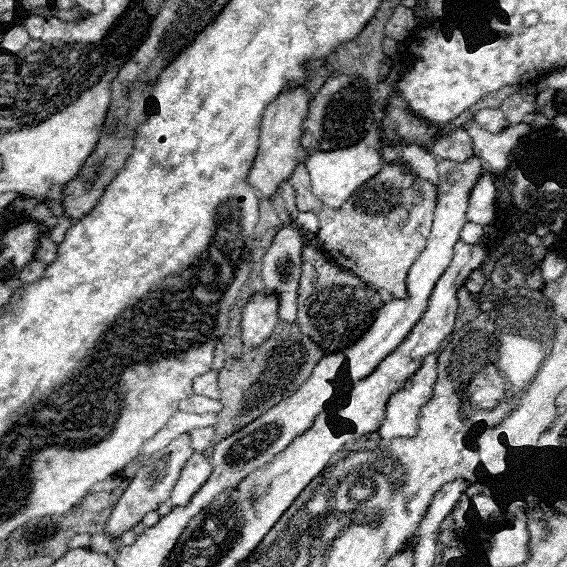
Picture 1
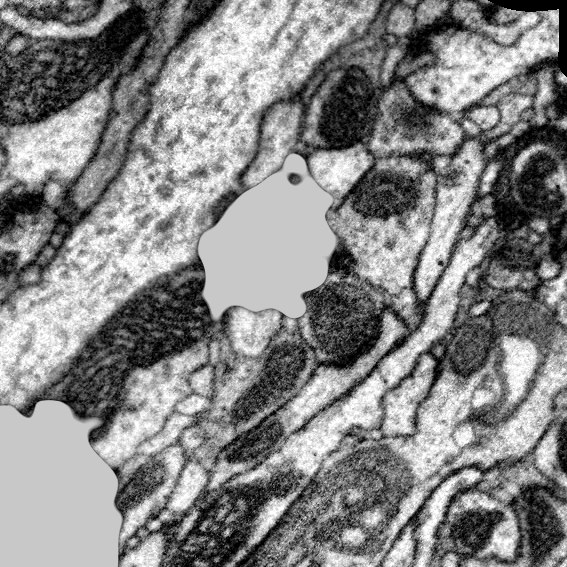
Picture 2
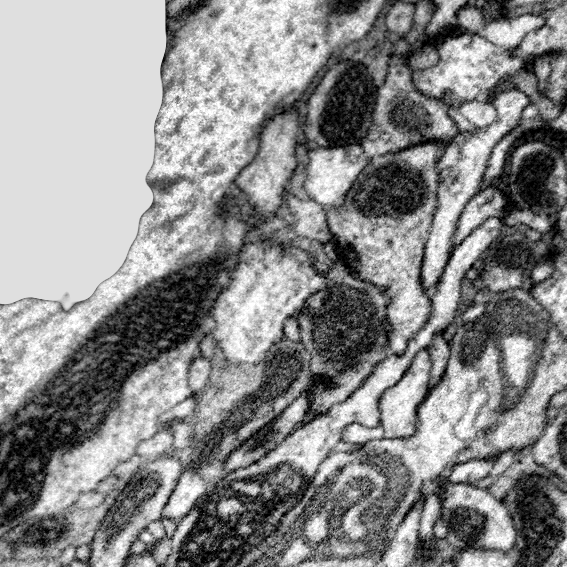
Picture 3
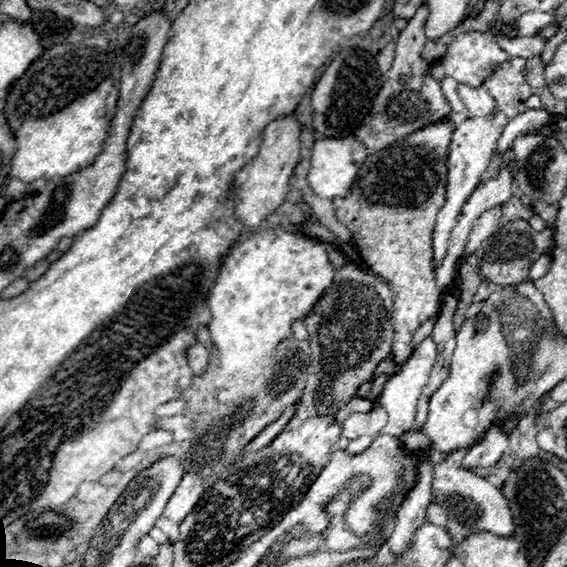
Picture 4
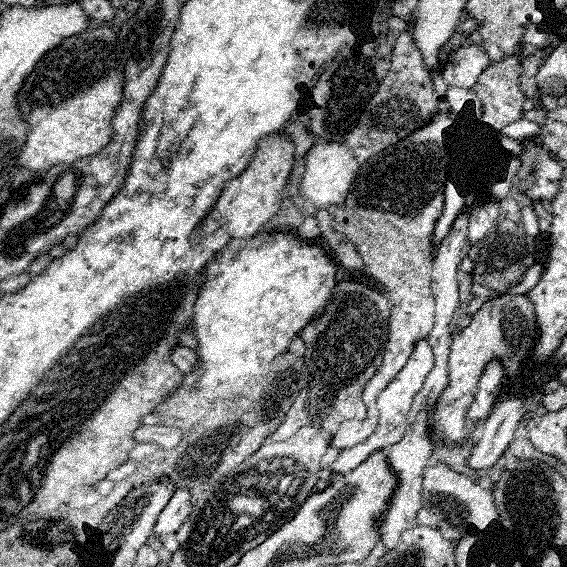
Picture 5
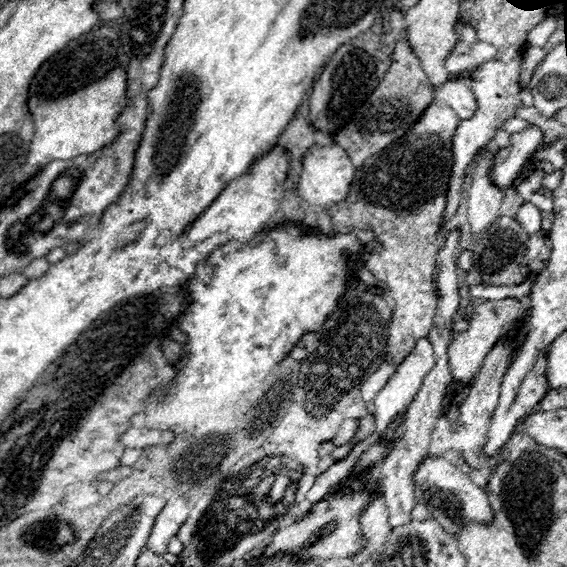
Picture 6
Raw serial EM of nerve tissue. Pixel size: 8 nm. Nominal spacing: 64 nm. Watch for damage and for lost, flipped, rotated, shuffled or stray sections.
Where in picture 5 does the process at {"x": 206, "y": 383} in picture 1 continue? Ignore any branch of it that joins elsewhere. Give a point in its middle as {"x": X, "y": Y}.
{"x": 183, "y": 358}

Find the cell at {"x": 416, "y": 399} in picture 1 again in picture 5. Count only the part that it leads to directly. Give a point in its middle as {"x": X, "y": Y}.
{"x": 395, "y": 402}

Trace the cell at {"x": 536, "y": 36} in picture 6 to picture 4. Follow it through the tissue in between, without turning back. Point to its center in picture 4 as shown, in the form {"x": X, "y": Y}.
{"x": 528, "y": 25}

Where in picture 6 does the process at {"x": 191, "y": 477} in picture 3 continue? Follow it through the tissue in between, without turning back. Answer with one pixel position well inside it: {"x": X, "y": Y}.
{"x": 176, "y": 513}

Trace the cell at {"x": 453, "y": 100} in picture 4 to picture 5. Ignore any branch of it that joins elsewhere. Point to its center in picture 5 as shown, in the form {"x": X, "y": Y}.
{"x": 442, "y": 3}

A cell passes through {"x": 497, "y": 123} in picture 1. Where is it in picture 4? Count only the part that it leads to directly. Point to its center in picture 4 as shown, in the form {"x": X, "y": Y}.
{"x": 479, "y": 101}

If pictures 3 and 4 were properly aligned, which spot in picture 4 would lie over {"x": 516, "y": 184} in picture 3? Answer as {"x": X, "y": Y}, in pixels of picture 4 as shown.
{"x": 521, "y": 176}

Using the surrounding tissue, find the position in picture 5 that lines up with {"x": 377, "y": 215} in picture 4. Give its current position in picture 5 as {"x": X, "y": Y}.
{"x": 372, "y": 223}

